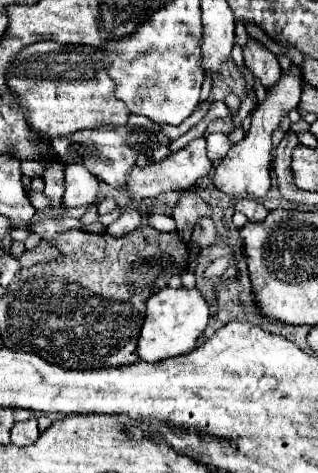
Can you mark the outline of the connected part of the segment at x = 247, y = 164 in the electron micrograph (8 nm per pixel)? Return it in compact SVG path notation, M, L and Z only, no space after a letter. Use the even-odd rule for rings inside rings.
M292 66L288 74L282 74L282 80L268 90L266 102L258 104L258 110L252 114L252 126L242 142L234 144L228 156L216 164L212 184L230 198L252 198L262 200L270 190L270 168L272 168L272 132L278 128L284 110L292 110L298 106L302 94L302 76Z

